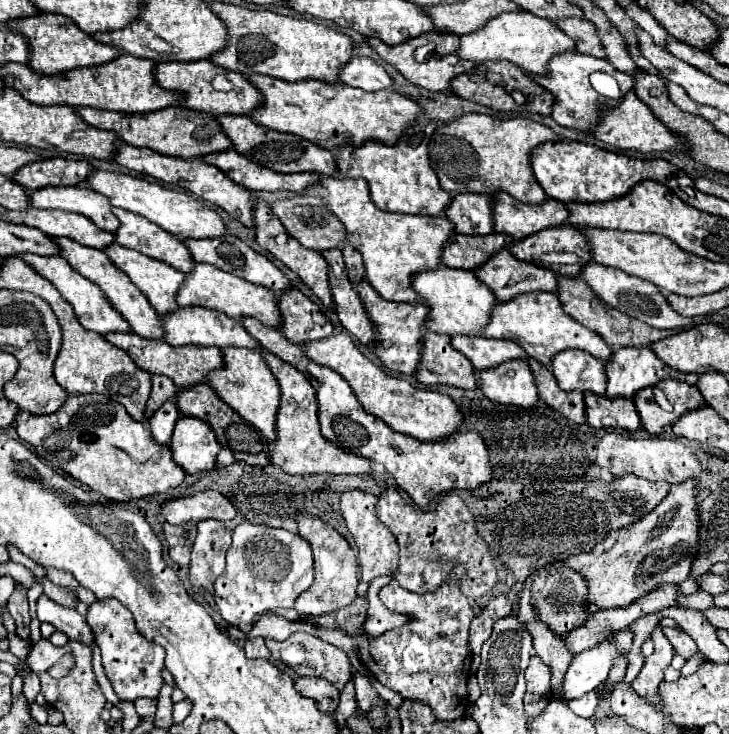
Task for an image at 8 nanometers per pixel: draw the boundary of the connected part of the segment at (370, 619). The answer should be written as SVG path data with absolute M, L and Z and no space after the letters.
M379 576L377 580L373 580L371 584L369 584L369 612L367 612L367 620L365 620L365 628L367 628L367 632L369 634L383 634L385 630L389 630L389 628L397 628L397 626L401 626L401 624L407 624L410 620L410 616L399 614L396 612L391 612L391 610L387 610L381 602L379 602L379 598L377 598L377 592L379 592L379 588L381 586L385 586L385 584L389 584L391 582L391 578L387 578L387 576Z

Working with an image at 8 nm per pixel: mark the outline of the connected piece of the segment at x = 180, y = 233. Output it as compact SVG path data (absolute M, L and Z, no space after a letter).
M95 168L93 174L87 176L85 184L91 190L97 190L99 194L107 196L111 206L117 206L117 208L129 210L133 214L139 214L139 216L147 218L149 222L161 226L169 234L181 238L181 240L185 240L185 238L215 238L215 236L223 236L227 232L223 220L219 218L219 214L205 208L191 194L167 190L161 184L147 182L143 178L137 178L137 176L119 174L119 172L105 172L105 170L97 170L97 168Z

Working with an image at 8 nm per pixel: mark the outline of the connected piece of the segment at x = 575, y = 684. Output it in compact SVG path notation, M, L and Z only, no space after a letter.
M621 630L613 636L611 644L601 642L599 646L577 654L563 676L561 698L573 700L601 686L607 680L613 660L619 656L619 652L627 654L631 648L631 642L633 642L633 634L627 630Z

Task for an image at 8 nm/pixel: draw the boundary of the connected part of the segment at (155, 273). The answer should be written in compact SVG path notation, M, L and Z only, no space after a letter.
M113 242L113 244L111 244L107 250L103 250L103 252L109 256L109 260L113 262L113 266L117 266L123 274L127 274L129 280L147 296L149 304L155 308L157 314L165 314L165 312L171 312L173 308L179 308L177 302L175 302L175 294L177 294L177 290L179 290L179 286L181 286L181 280L185 278L183 272L171 268L171 266L165 264L165 262L159 262L159 260L155 260L155 258L149 258L149 256L137 252L137 250L123 248L123 246L119 246L117 242Z

